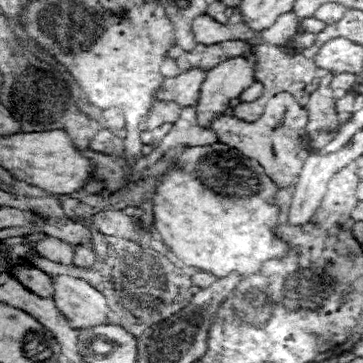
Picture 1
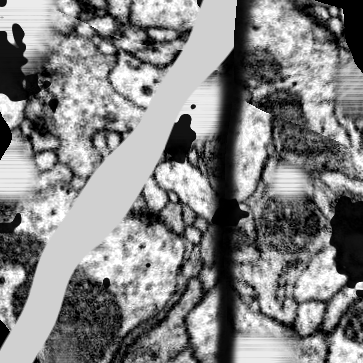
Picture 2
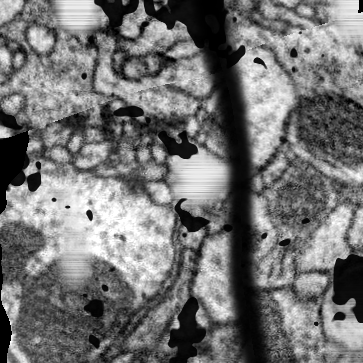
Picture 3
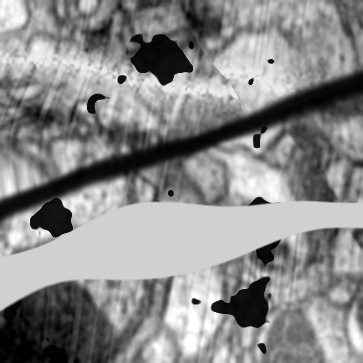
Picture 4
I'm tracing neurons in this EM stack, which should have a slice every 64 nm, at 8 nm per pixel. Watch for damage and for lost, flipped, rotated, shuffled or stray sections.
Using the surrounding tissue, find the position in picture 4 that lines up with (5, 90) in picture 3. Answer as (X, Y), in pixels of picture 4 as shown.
(20, 83)

